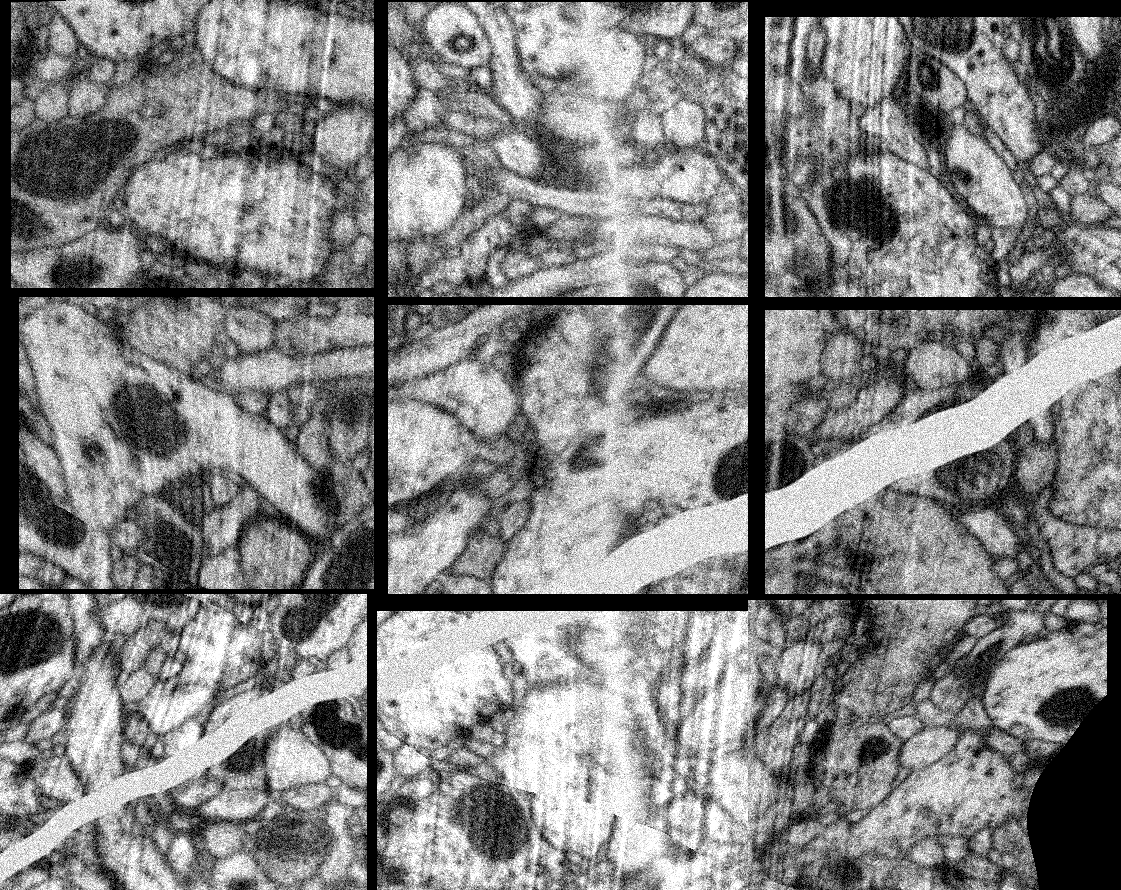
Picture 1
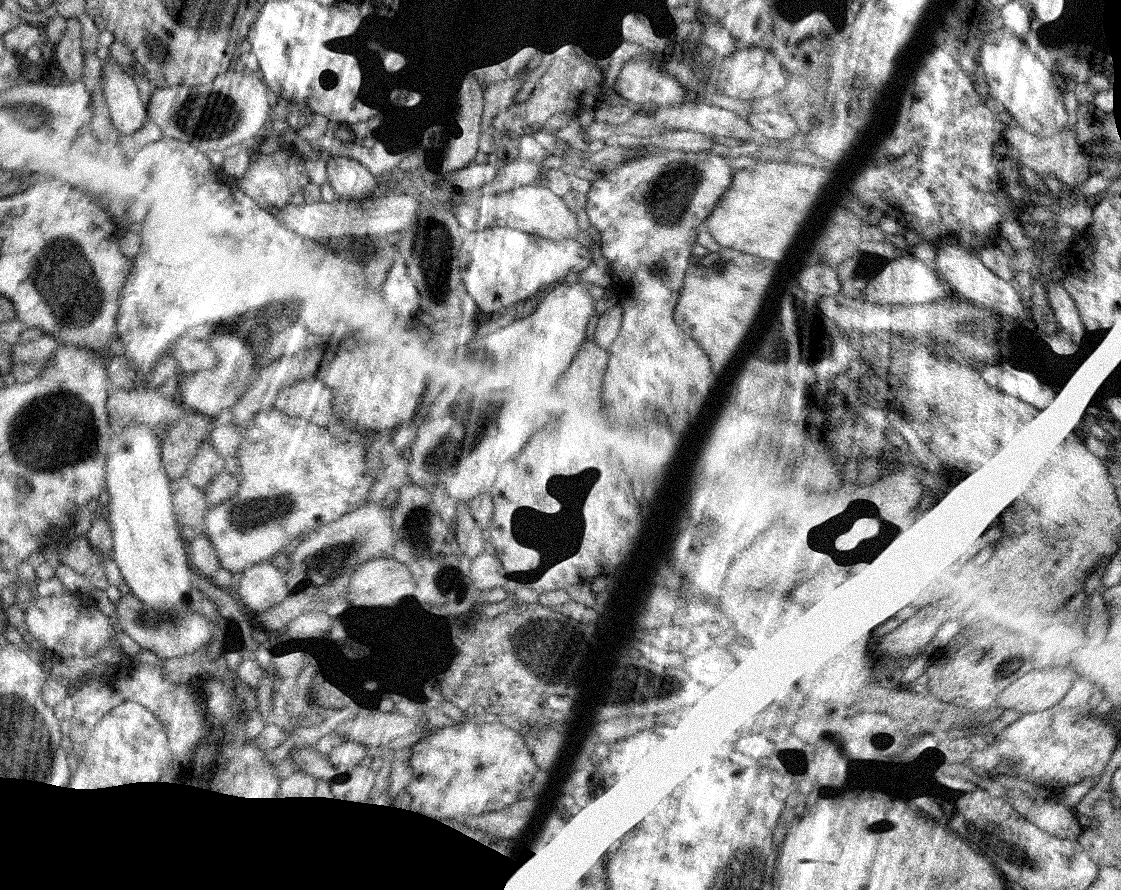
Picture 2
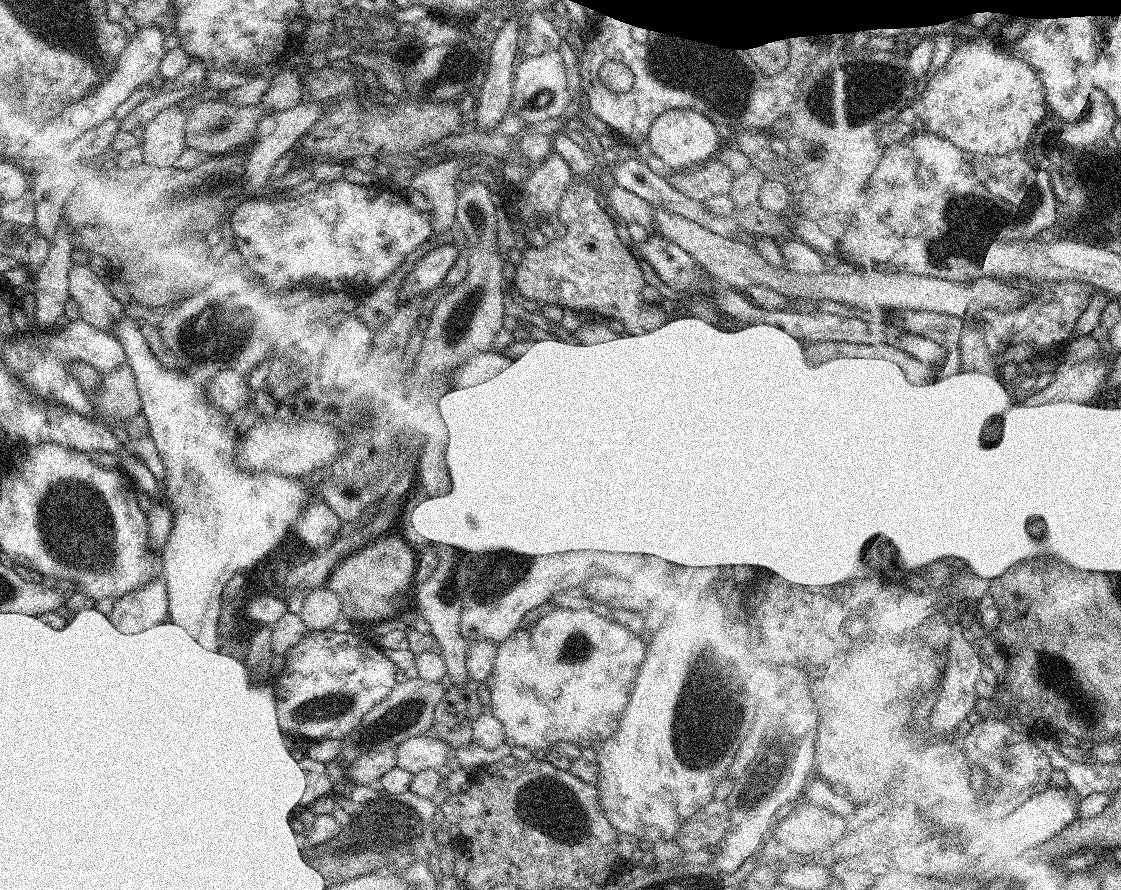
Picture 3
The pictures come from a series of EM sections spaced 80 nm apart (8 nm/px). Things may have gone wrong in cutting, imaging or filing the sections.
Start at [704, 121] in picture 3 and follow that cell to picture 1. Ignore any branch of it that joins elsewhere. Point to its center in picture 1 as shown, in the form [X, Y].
[607, 60]

